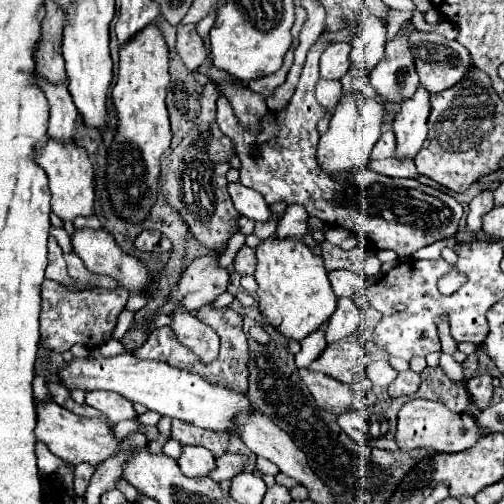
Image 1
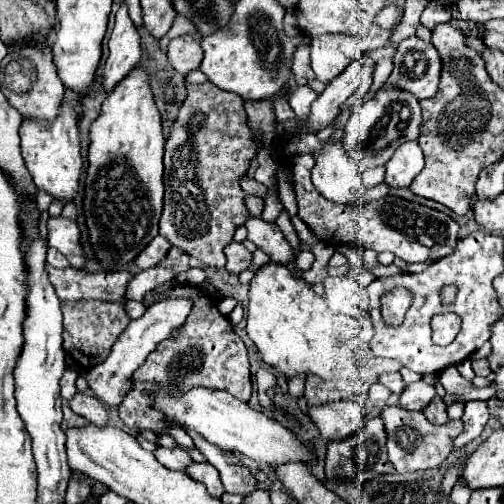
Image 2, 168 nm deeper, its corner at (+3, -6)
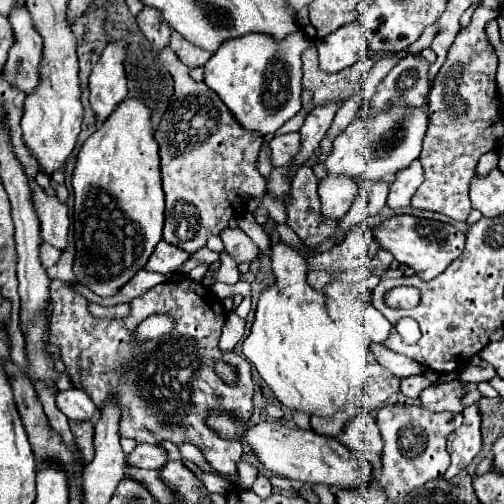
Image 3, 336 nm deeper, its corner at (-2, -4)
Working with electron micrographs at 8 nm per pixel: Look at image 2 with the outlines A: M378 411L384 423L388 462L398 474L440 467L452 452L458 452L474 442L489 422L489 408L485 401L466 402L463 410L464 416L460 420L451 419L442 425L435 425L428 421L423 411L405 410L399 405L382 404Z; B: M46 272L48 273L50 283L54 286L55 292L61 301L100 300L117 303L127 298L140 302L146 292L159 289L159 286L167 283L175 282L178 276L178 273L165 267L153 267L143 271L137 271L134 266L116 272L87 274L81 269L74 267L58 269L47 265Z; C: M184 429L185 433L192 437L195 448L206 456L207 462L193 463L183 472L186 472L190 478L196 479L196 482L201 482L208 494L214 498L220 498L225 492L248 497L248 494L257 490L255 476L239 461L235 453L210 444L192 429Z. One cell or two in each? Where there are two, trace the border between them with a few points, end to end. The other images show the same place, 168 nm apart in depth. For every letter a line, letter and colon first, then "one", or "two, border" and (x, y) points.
A: two, border (461, 419), (463, 430), (451, 442), (452, 451)
B: two, border (137, 271), (128, 282), (126, 288), (128, 297)
C: two, border (207, 462), (219, 474), (219, 479), (225, 491)

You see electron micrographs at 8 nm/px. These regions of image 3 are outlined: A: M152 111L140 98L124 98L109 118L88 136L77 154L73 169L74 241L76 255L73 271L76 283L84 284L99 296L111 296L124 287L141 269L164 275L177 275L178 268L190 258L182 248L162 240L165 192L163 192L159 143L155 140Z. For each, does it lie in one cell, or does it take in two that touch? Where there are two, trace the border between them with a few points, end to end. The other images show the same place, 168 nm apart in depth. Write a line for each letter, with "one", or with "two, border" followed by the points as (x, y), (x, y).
A: two, border (161, 239), (152, 250), (144, 264), (144, 268)

